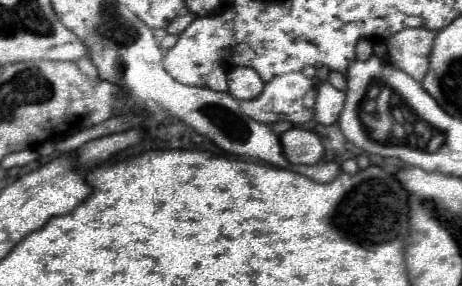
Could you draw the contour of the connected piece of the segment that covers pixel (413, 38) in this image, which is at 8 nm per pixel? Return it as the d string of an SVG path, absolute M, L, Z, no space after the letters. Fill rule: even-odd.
M404 28L384 40L388 60L398 70L404 70L418 82L428 72L428 56L434 42L434 32L428 28Z

